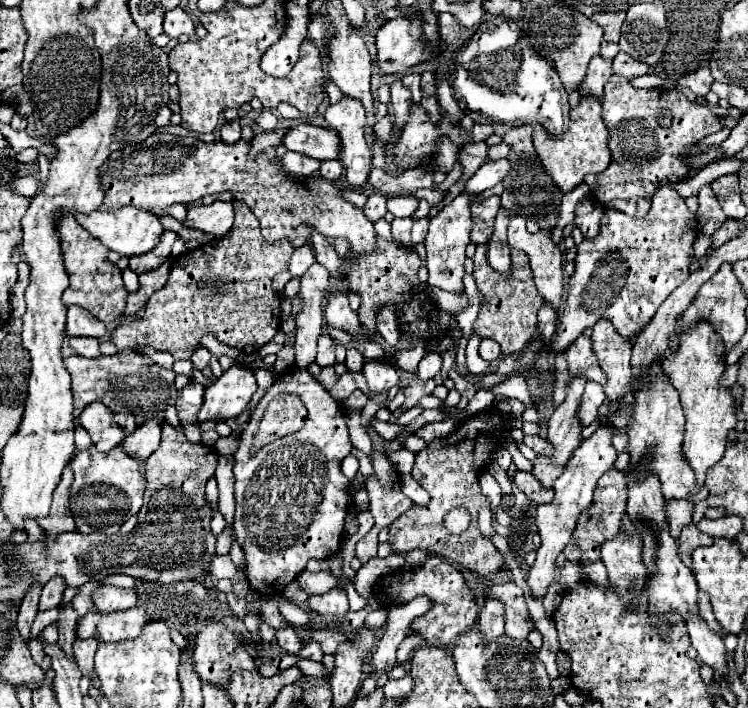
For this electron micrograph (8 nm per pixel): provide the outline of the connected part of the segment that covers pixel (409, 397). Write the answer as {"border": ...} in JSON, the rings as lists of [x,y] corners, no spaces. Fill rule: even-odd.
{"border":[[[418,375],[410,381],[410,385],[404,389],[404,393],[406,393],[406,401],[404,401],[404,405],[398,409],[398,411],[394,411],[394,417],[398,417],[398,415],[402,415],[404,411],[408,411],[408,409],[412,409],[412,407],[416,407],[418,405],[418,401],[422,399],[422,397],[426,397],[426,395],[432,395],[432,391],[434,391],[434,387],[436,387],[436,383],[434,383],[434,379],[430,379],[430,381],[426,381],[426,383],[418,383]]]}

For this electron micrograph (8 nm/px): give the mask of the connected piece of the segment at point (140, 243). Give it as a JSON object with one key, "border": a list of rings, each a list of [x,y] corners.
{"border":[[[122,207],[118,211],[112,213],[104,213],[104,211],[92,211],[90,215],[78,215],[78,223],[96,239],[100,239],[102,245],[106,245],[108,249],[126,255],[126,257],[134,257],[134,255],[142,255],[152,251],[158,241],[160,235],[164,231],[164,227],[160,225],[160,219],[144,209],[134,209],[134,207]]]}

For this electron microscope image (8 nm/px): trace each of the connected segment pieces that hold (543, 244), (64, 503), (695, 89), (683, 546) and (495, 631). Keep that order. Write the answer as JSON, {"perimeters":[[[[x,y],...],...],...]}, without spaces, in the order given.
{"perimeters":[[[[514,215],[510,219],[510,227],[508,227],[508,245],[512,249],[522,249],[528,259],[530,259],[530,269],[534,273],[534,283],[540,291],[540,295],[544,297],[544,301],[548,301],[554,309],[560,307],[562,303],[562,291],[564,291],[564,273],[562,273],[562,249],[552,241],[552,231],[548,229],[540,229],[538,233],[528,233],[526,228],[526,218],[520,215]]],[[[68,463],[68,467],[64,469],[62,473],[62,481],[58,483],[56,491],[54,491],[54,497],[52,497],[52,507],[50,507],[50,513],[48,517],[44,519],[36,519],[38,525],[50,535],[50,537],[56,537],[64,531],[74,531],[76,529],[76,523],[72,519],[72,513],[70,513],[70,507],[68,507],[68,491],[70,491],[70,485],[72,485],[72,467]]],[[[698,67],[696,71],[688,73],[688,75],[682,75],[678,79],[678,83],[682,87],[688,87],[692,93],[696,95],[706,95],[710,91],[710,85],[712,85],[712,75],[710,75],[710,69],[708,67]]],[[[690,523],[690,525],[686,525],[684,529],[682,529],[682,535],[680,535],[680,557],[682,557],[682,563],[684,565],[688,565],[688,567],[692,567],[692,551],[696,549],[696,547],[704,547],[704,545],[710,545],[712,543],[712,537],[710,535],[706,535],[706,533],[702,533],[702,531],[698,531],[698,527],[694,525],[694,523]]],[[[486,599],[478,627],[484,635],[484,639],[498,639],[504,635],[504,605],[498,603],[498,599]]]]}

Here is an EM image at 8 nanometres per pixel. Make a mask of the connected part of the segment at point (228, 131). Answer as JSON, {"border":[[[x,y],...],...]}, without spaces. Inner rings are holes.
{"border":[[[234,119],[234,121],[224,123],[220,135],[222,135],[222,141],[224,143],[236,143],[240,139],[240,121]]]}

